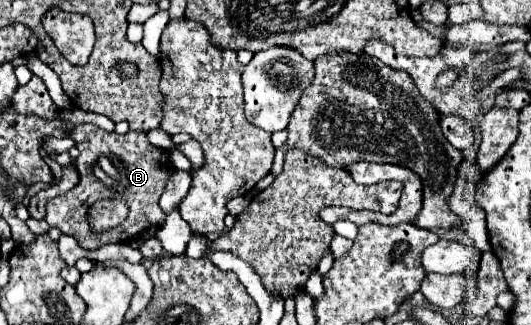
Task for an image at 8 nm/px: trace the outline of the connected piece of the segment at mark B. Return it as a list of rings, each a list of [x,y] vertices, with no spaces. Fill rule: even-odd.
[[[85,123],[79,125],[69,137],[75,139],[75,147],[81,153],[75,159],[81,181],[69,193],[59,195],[47,203],[45,221],[51,227],[59,227],[65,235],[75,237],[83,249],[99,249],[107,243],[131,241],[131,237],[143,233],[147,225],[159,225],[165,221],[165,213],[159,209],[159,197],[165,189],[167,177],[171,175],[171,163],[165,153],[159,155],[159,147],[149,145],[145,133],[139,131],[129,131],[127,135],[107,133],[97,125]],[[103,197],[125,197],[129,201],[131,213],[119,227],[97,235],[91,233],[87,225],[87,209],[89,205],[93,205]]]

